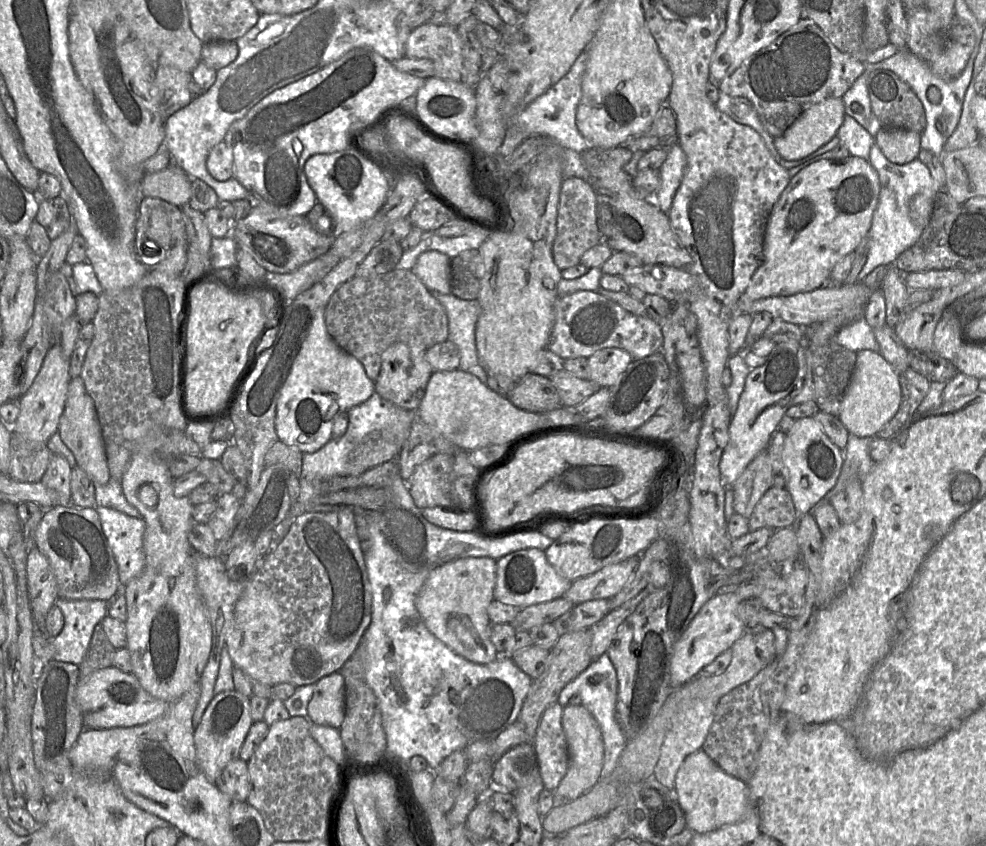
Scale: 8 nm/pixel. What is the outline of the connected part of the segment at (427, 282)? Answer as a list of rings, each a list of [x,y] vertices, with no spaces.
[[[432,250],[422,253],[411,271],[431,291],[451,294],[451,258]]]

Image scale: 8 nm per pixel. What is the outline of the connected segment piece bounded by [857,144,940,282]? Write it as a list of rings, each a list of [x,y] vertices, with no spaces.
[[[874,144],[870,149],[868,161],[878,174],[880,192],[871,227],[867,233],[867,258],[858,275],[857,282],[863,282],[880,265],[892,265],[903,251],[911,247],[920,238],[923,230],[911,221],[909,202],[914,195],[924,190],[931,190],[935,195],[940,191],[936,187],[928,168],[917,158],[907,164],[893,164],[884,157],[878,146]]]

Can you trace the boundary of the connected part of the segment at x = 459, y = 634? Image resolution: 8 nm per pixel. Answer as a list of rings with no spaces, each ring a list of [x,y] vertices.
[[[465,557],[433,569],[416,596],[416,608],[427,629],[451,650],[465,659],[488,664],[500,655],[490,639],[488,607],[494,600],[497,560],[491,557]]]

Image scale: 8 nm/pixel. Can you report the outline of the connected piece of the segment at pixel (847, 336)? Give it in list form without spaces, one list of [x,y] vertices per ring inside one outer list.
[[[863,317],[842,327],[835,335],[833,342],[856,353],[861,350],[879,352],[879,345],[873,329]]]

